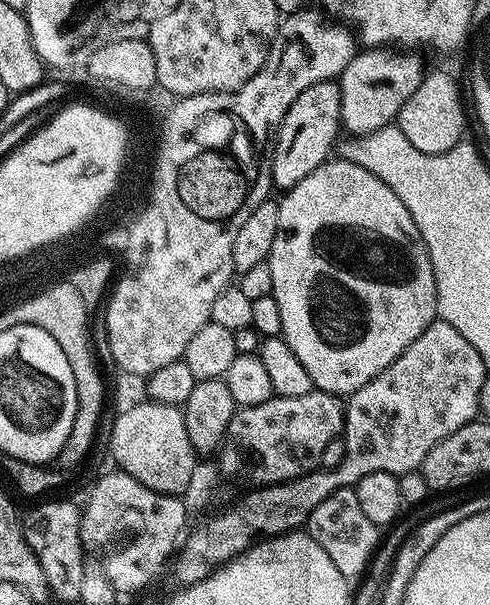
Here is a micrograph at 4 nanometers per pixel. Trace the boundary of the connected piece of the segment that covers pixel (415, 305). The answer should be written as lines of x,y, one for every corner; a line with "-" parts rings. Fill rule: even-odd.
326,161
282,197
285,198
280,198
279,201
279,231
275,231
275,243
267,258
273,284
271,295
275,303
279,303
279,315
283,319
281,336
289,344
291,351
295,351
299,363
303,363
307,375
311,375
314,390
334,395
352,395
359,391
359,387
371,383
371,379
378,377
391,362
399,359
399,355
403,355
403,351
407,351
407,347
411,347
411,343
415,343
415,339
419,339
419,335
423,335
423,331
438,320
437,288
429,252
419,235
419,227
415,227
415,219
411,219
411,211
403,207
399,195
395,195
395,191
391,191
391,187
383,183
383,179
371,175
371,171
350,161

